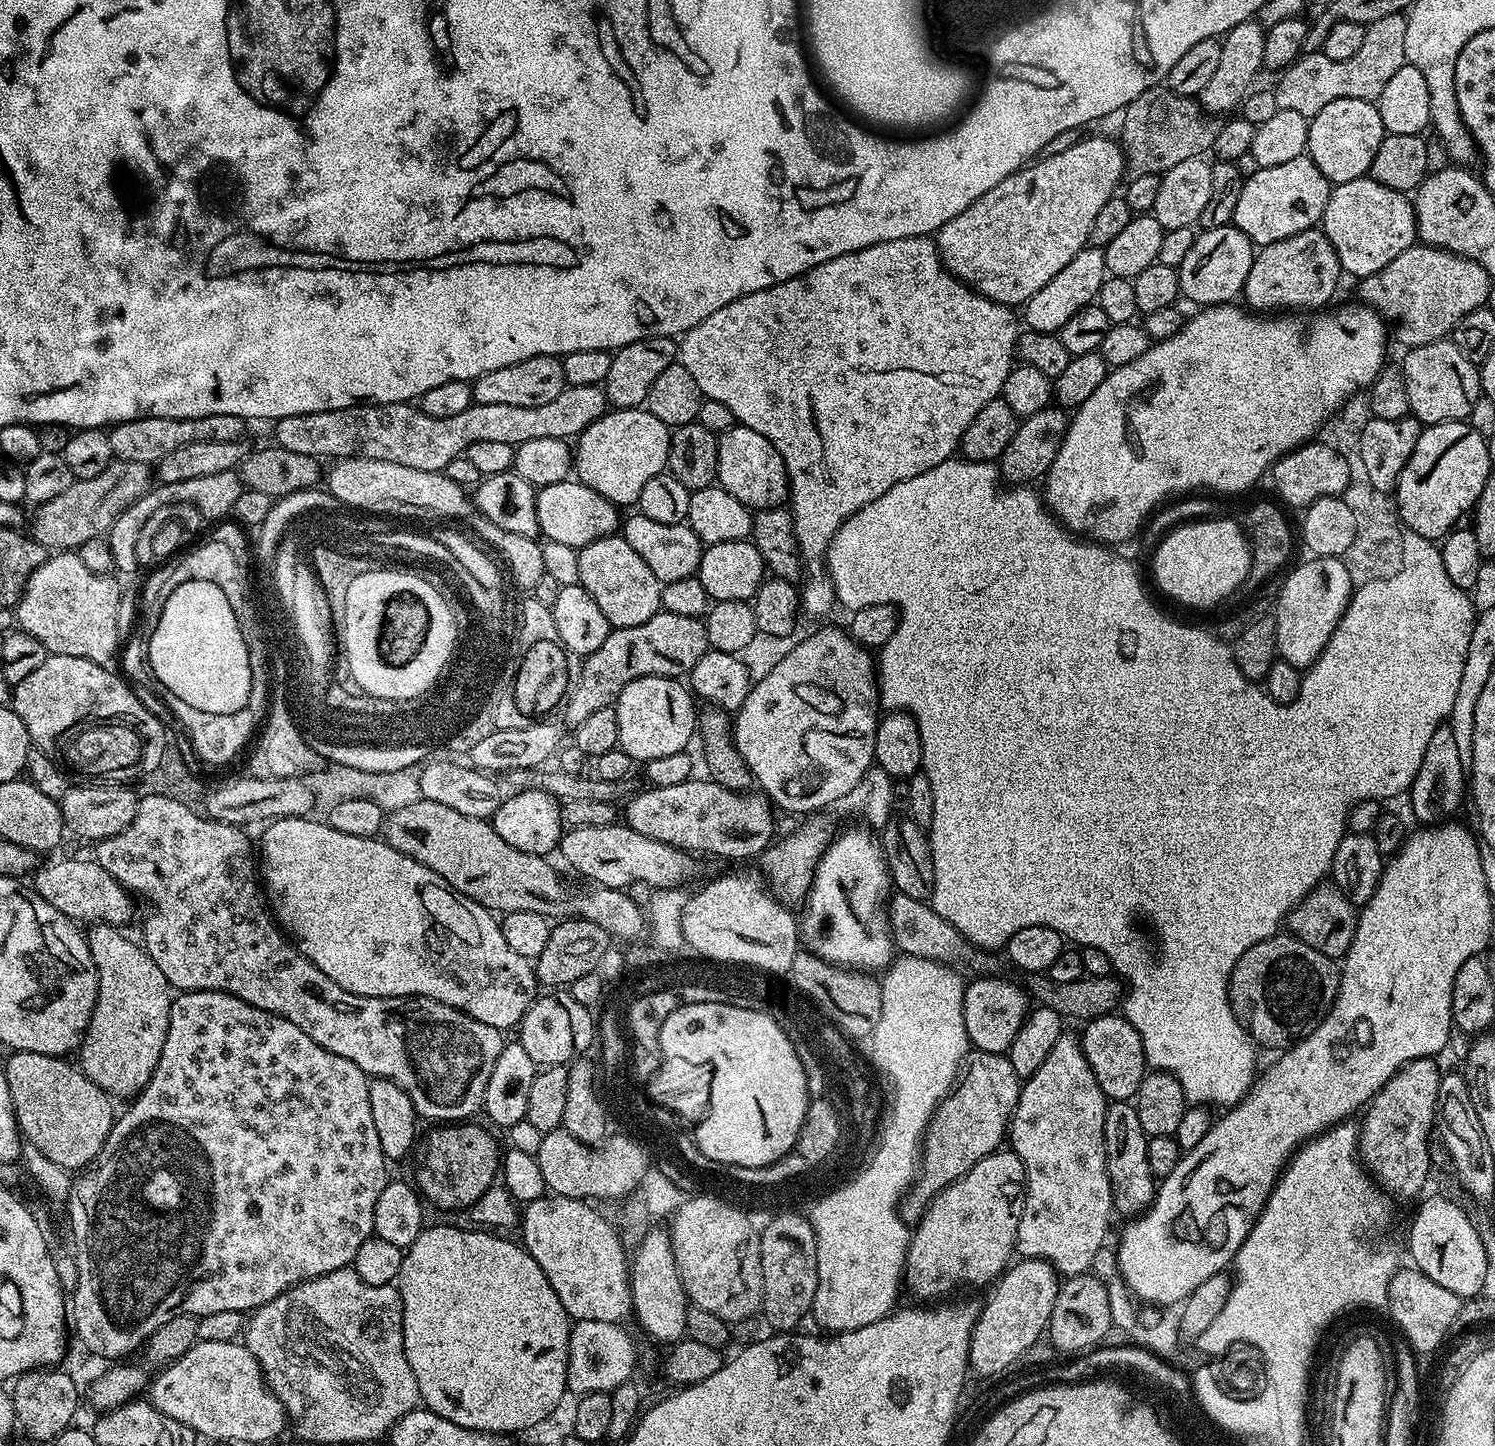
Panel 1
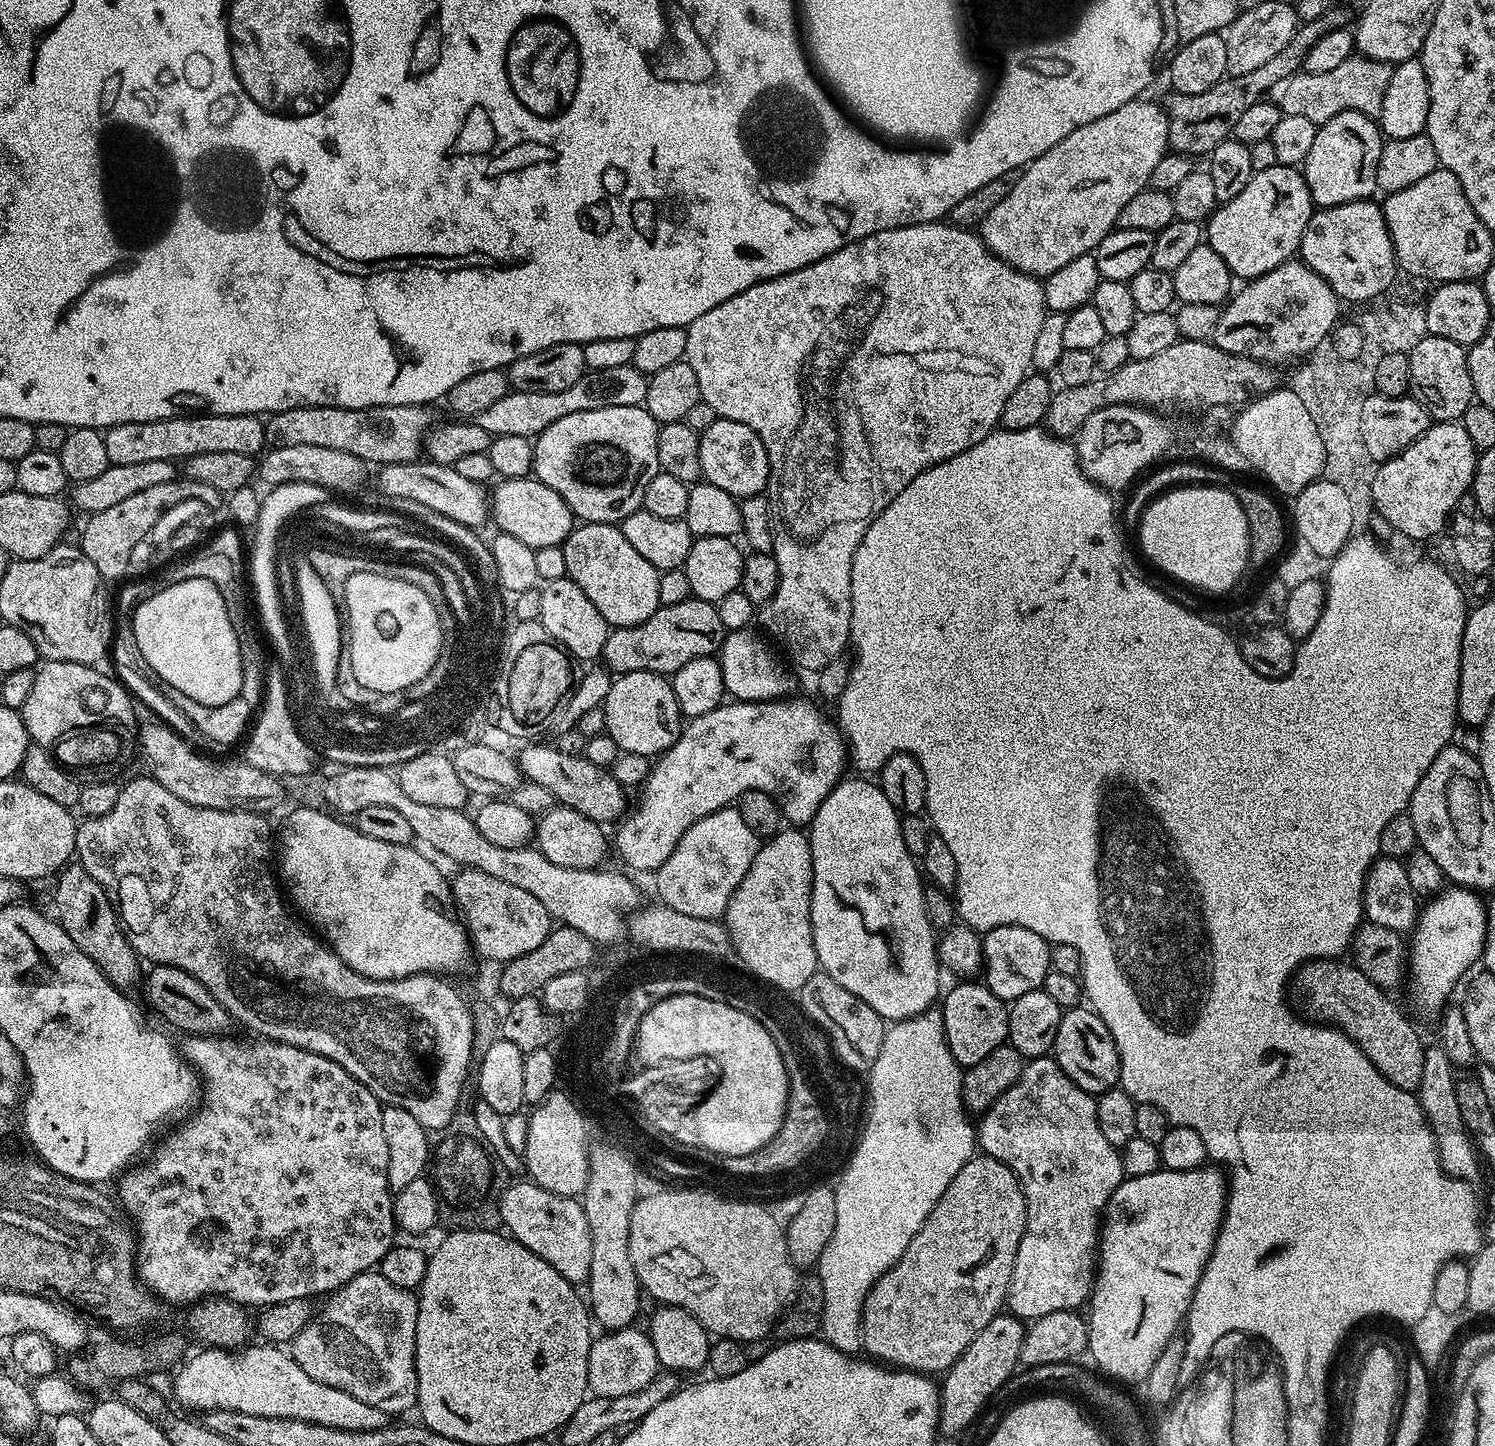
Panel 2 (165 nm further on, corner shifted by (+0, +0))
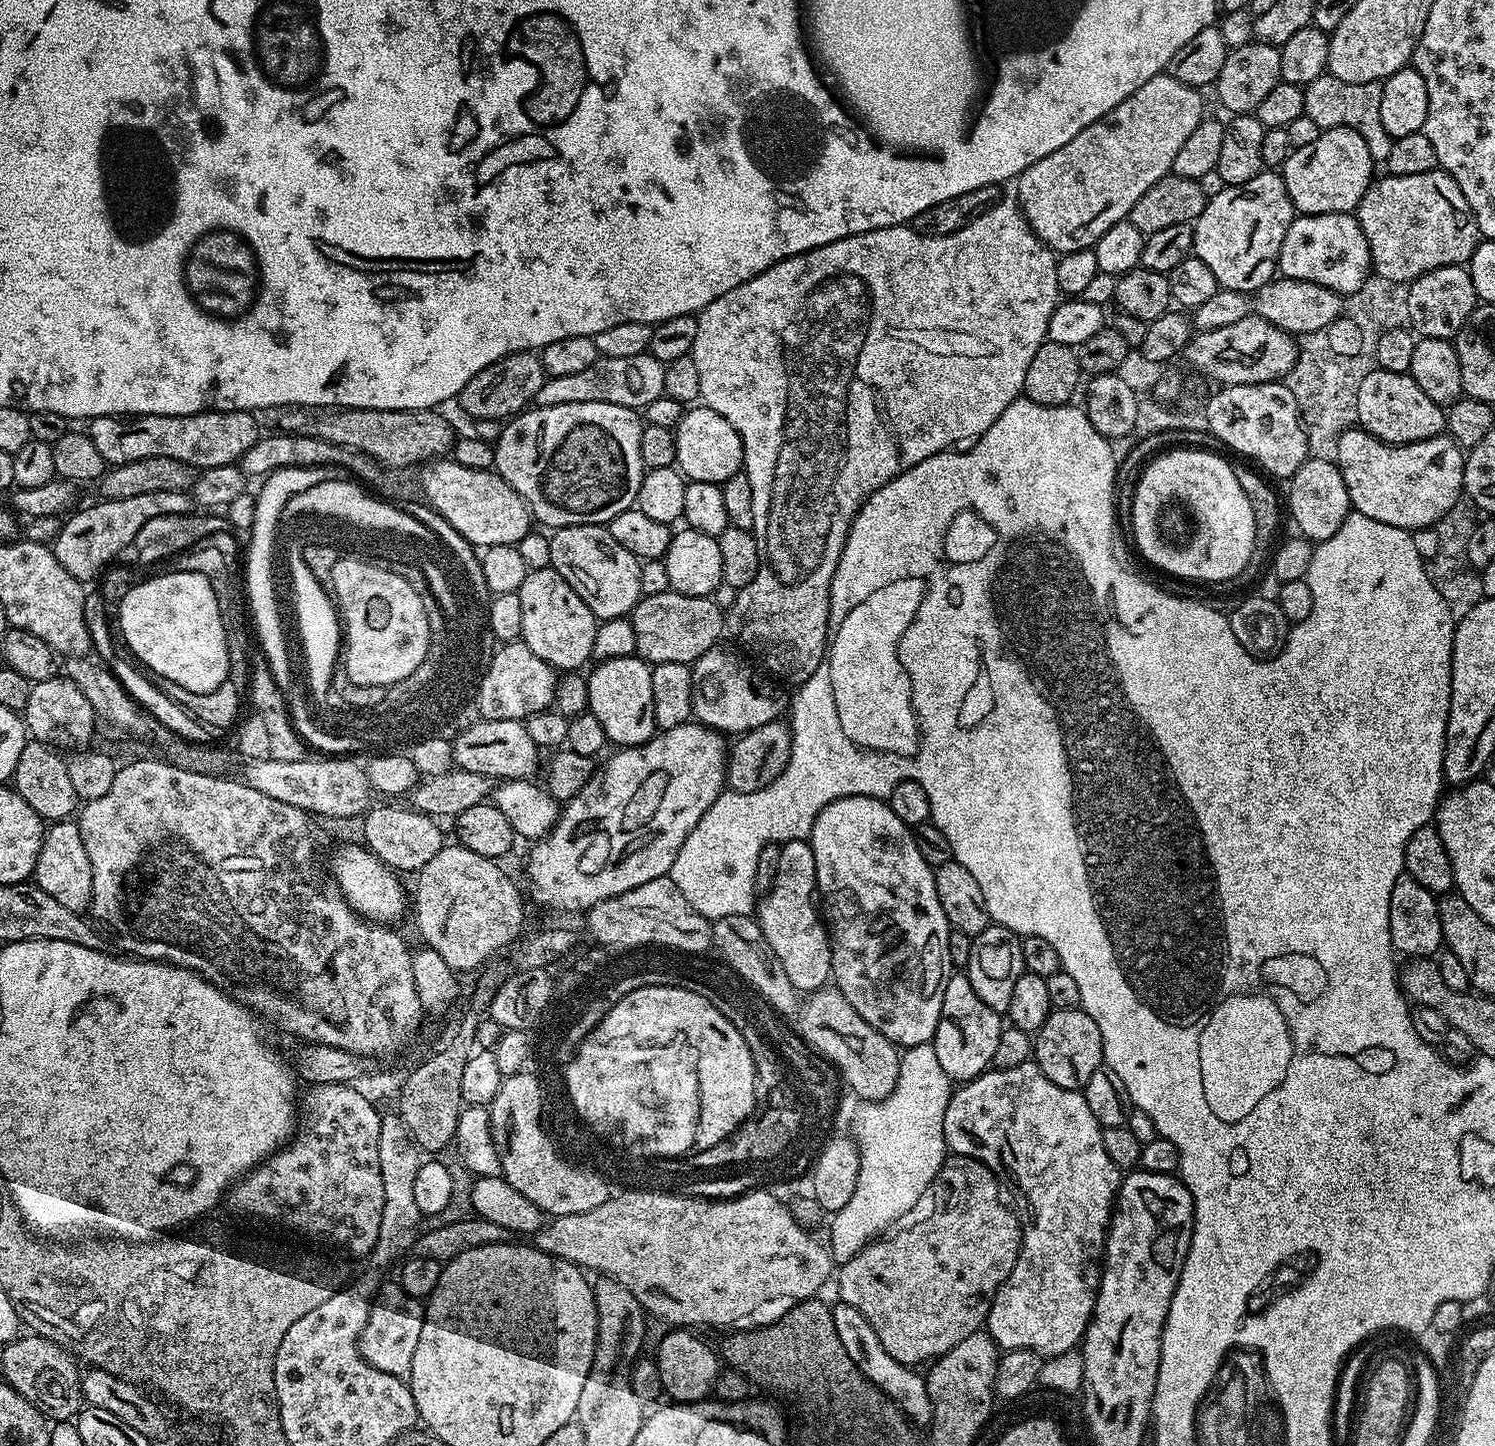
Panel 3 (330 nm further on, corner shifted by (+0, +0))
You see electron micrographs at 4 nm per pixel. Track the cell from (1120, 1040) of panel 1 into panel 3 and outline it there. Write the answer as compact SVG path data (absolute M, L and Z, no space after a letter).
M1058 1008L1052 1011L1046 1018L1046 1022L1034 1036L1034 1059L1036 1065L1054 1082L1054 1086L1063 1088L1075 1088L1082 1090L1086 1082L1090 1082L1090 1074L1098 1070L1104 1064L1104 1051L1102 1050L1102 1033L1098 1031L1098 1022L1090 1018L1083 1008Z

